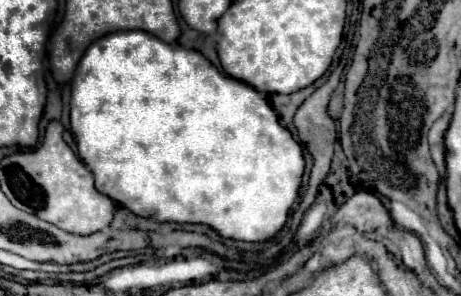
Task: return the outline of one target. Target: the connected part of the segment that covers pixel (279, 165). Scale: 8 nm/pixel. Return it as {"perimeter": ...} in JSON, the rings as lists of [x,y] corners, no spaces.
{"perimeter":[[[142,30],[106,34],[86,50],[72,80],[70,126],[76,138],[78,156],[92,170],[96,178],[96,190],[100,194],[110,196],[116,204],[132,210],[136,216],[142,216],[154,222],[206,224],[214,232],[218,232],[222,238],[242,240],[242,242],[266,242],[284,228],[288,220],[288,212],[292,204],[296,202],[298,192],[302,188],[302,176],[306,168],[302,144],[294,140],[294,136],[290,134],[290,130],[286,130],[286,126],[280,124],[276,110],[256,88],[222,74],[202,52],[190,50],[178,44],[166,44],[158,40],[156,36]]]}

